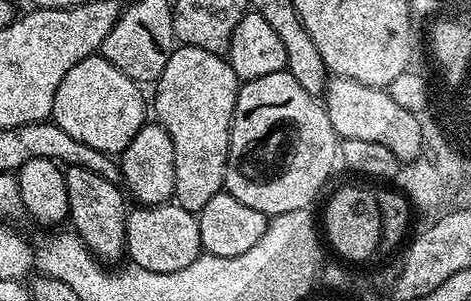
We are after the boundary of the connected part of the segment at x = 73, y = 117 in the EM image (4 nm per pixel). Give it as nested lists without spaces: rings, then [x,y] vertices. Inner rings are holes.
[[[95,54],[76,62],[76,66],[64,74],[56,89],[52,120],[64,130],[64,134],[72,134],[76,142],[84,142],[92,146],[92,150],[117,157],[147,123],[148,100],[142,97],[142,92],[143,89],[128,78],[128,74],[112,66],[112,62],[102,55]]]

